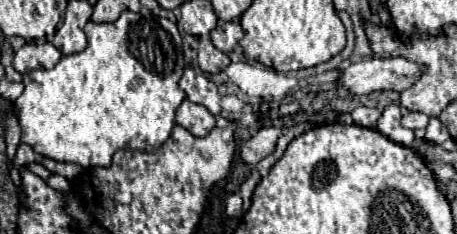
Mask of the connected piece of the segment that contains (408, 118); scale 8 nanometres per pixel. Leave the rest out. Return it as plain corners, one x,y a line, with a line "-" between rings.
410,111
402,117
402,127
406,129
418,129
418,127
426,127
430,121
430,117
426,113
418,113
418,111

